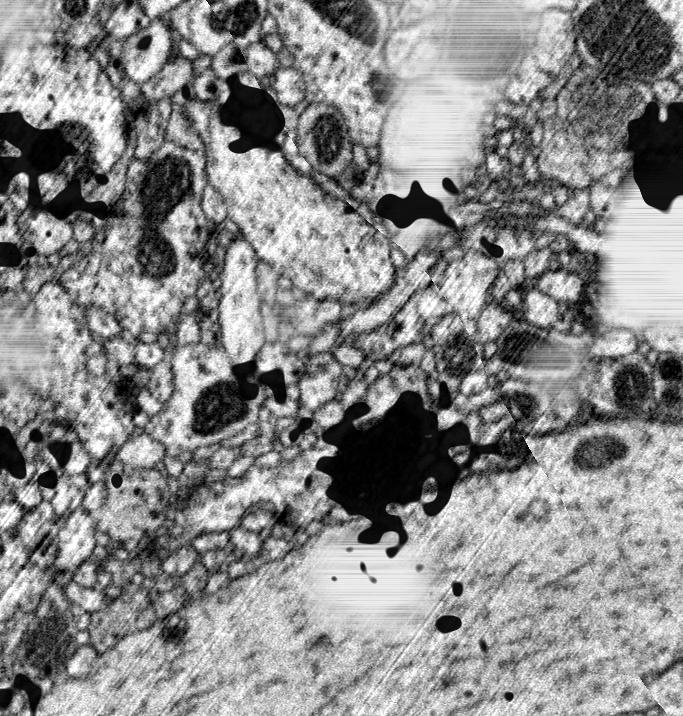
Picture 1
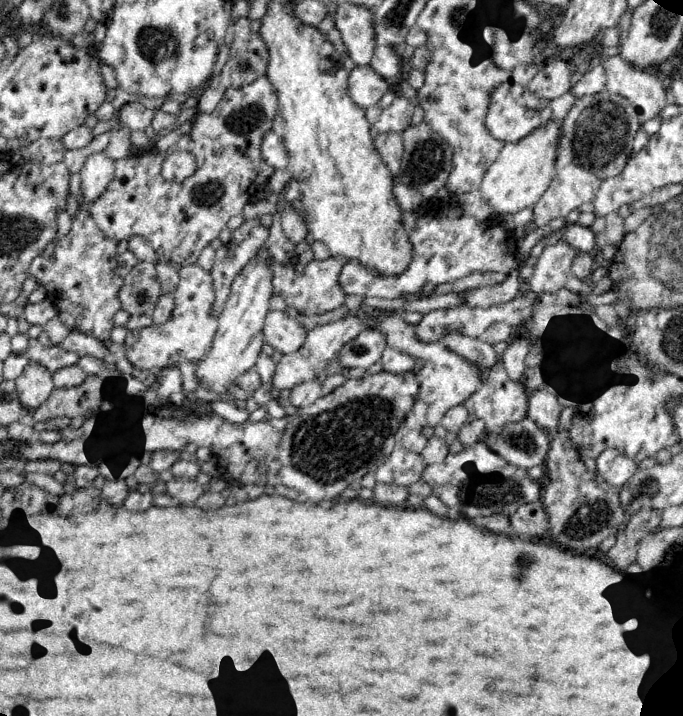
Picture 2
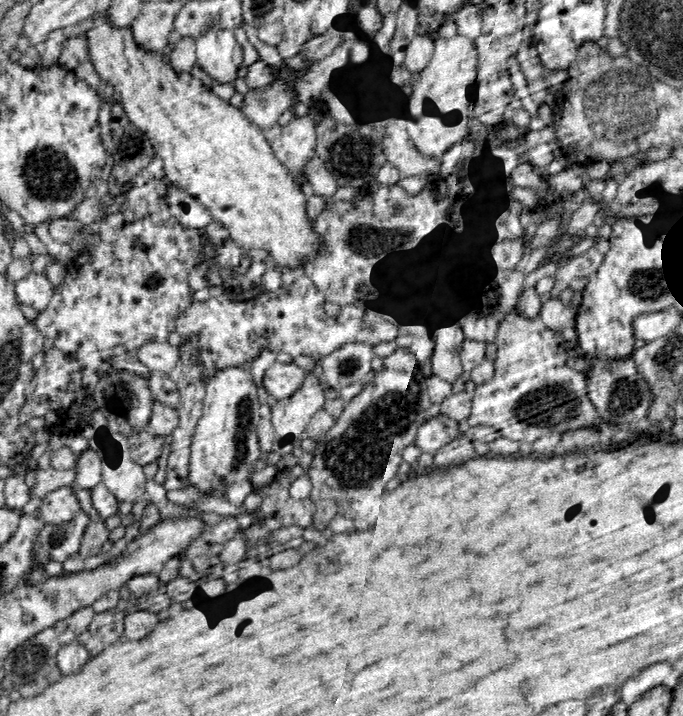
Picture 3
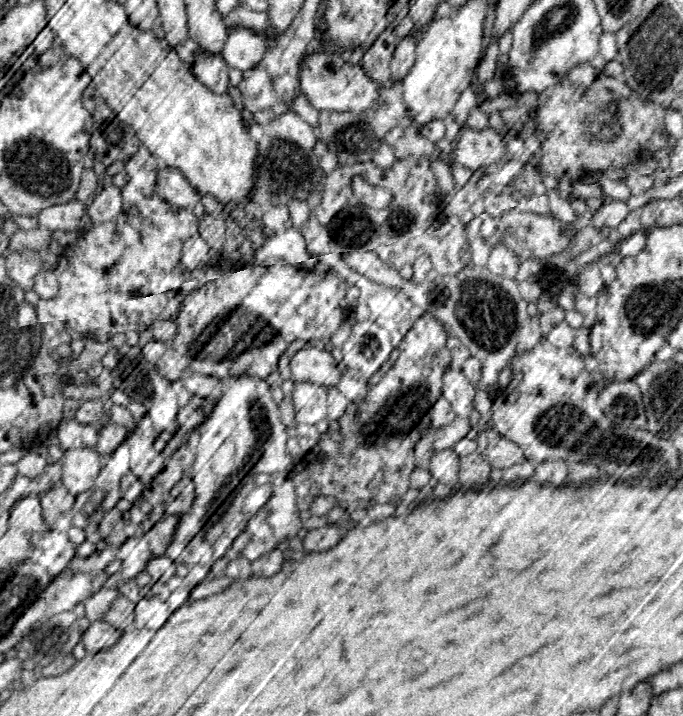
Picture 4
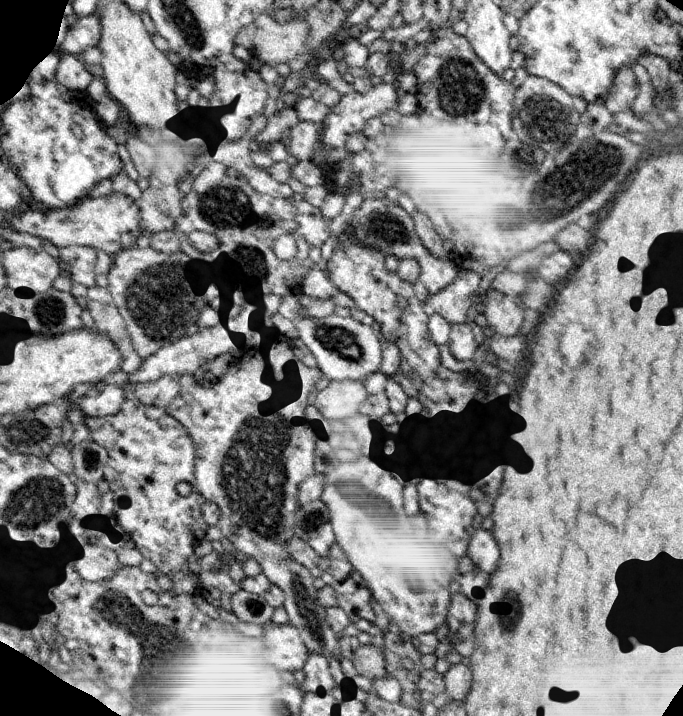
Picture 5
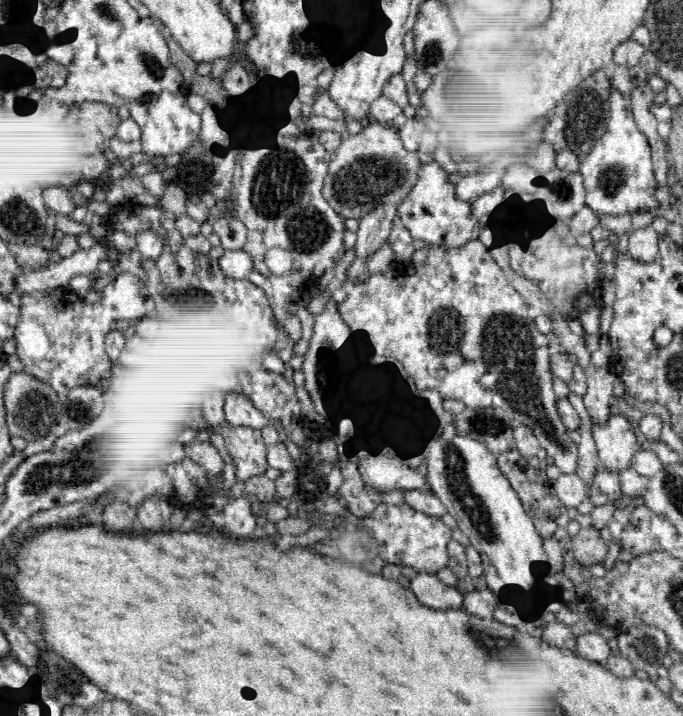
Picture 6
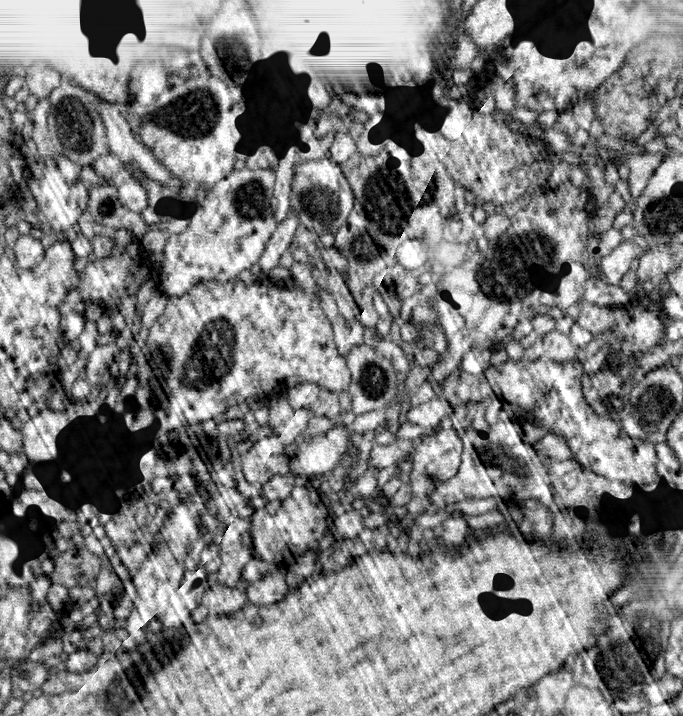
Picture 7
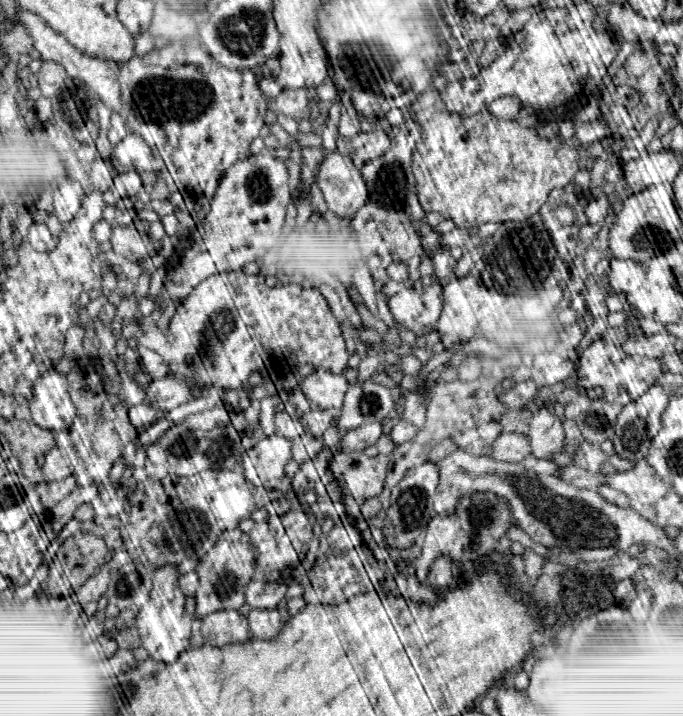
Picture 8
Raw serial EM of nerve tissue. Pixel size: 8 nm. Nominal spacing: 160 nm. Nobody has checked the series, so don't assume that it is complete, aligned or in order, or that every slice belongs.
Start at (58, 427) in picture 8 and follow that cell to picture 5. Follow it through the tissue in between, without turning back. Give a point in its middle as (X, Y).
(284, 648)

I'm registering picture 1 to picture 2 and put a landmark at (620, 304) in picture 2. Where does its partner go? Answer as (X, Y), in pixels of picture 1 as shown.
(568, 187)

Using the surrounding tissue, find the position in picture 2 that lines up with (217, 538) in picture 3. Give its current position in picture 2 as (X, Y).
(168, 461)

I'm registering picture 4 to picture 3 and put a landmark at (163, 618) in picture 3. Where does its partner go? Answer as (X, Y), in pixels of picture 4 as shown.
(183, 597)

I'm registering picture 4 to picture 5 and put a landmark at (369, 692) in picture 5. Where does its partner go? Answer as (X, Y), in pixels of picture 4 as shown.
(86, 553)

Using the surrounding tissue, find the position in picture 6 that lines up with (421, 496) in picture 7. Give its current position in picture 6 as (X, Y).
(272, 510)

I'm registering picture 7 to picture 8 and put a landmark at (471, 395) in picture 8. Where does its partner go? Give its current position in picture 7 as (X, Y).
(482, 381)

